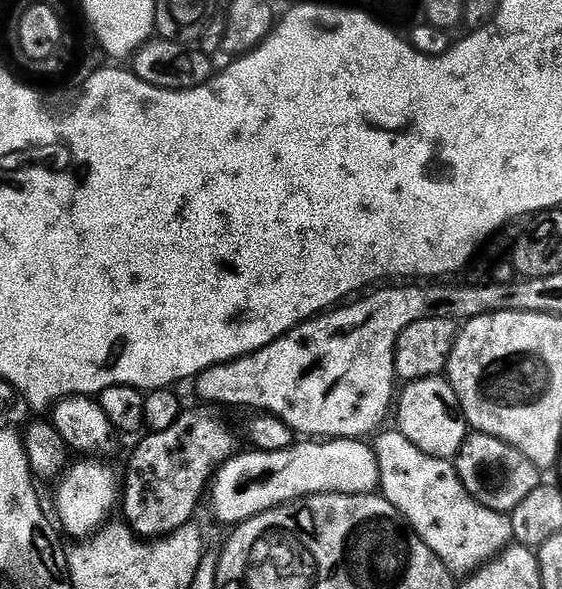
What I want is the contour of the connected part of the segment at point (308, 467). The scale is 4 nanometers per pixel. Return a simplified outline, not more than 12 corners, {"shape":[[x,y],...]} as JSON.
{"shape":[[368,441],[246,449],[220,466],[229,528],[311,494],[372,494]]}

